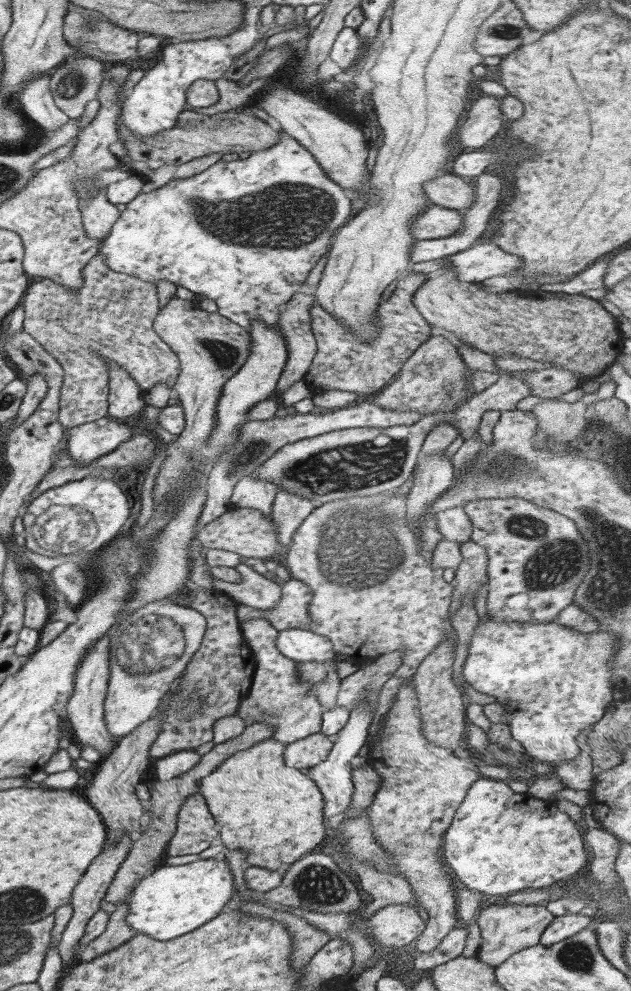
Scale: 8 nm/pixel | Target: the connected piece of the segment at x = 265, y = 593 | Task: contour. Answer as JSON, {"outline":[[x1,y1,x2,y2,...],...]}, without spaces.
{"outline":[[244,563,238,564,235,570,242,576,242,582,232,583,230,595,238,605,266,611,278,603,278,599,282,597,282,586,263,574,254,572]]}

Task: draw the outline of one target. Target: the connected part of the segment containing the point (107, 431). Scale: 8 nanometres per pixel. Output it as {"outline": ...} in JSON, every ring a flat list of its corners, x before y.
{"outline":[[108,416,66,429,64,454,78,466,89,466,132,436,132,426]]}

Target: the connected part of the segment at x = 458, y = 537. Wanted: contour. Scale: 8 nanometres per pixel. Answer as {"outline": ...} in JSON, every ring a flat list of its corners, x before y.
{"outline":[[453,506,452,509,439,512,437,526,443,535,442,540,458,541,460,544,471,540,472,524,462,507]]}

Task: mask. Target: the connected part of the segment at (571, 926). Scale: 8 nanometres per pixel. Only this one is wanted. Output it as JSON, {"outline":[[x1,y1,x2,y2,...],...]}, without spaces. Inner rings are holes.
{"outline":[[579,913,554,917,554,920,548,923,548,927,544,929,540,943,544,946,556,944,561,940,579,933,582,929,594,923,595,921,591,916,580,915]]}

